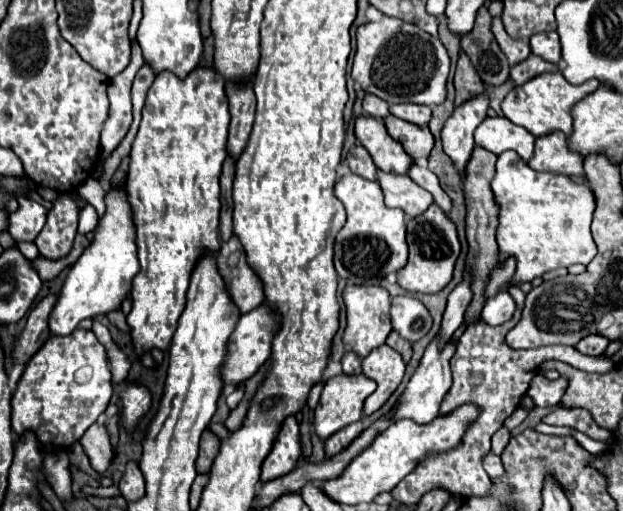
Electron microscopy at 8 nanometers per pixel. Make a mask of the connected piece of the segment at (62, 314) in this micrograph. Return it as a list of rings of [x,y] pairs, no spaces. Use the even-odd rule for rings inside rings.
[[[125,184],[111,186],[105,192],[105,214],[99,218],[97,228],[93,230],[91,244],[83,250],[79,260],[71,266],[59,300],[51,312],[49,326],[51,334],[73,332],[77,324],[85,318],[95,318],[99,314],[109,314],[121,308],[121,302],[131,292],[131,280],[139,272],[137,262],[137,244],[135,244],[135,222],[133,210],[127,202]]]

